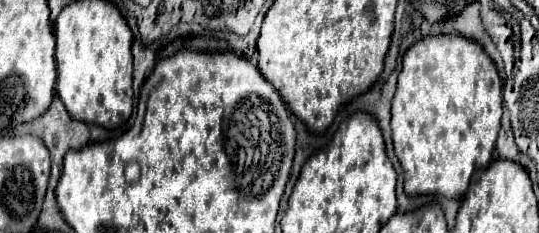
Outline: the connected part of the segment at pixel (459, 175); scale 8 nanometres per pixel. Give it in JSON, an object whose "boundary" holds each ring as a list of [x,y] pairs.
{"boundary":[[[428,35],[414,43],[402,59],[398,87],[392,101],[394,153],[404,169],[406,195],[444,195],[458,199],[466,193],[476,169],[490,163],[502,117],[502,79],[484,47],[462,35]]]}

